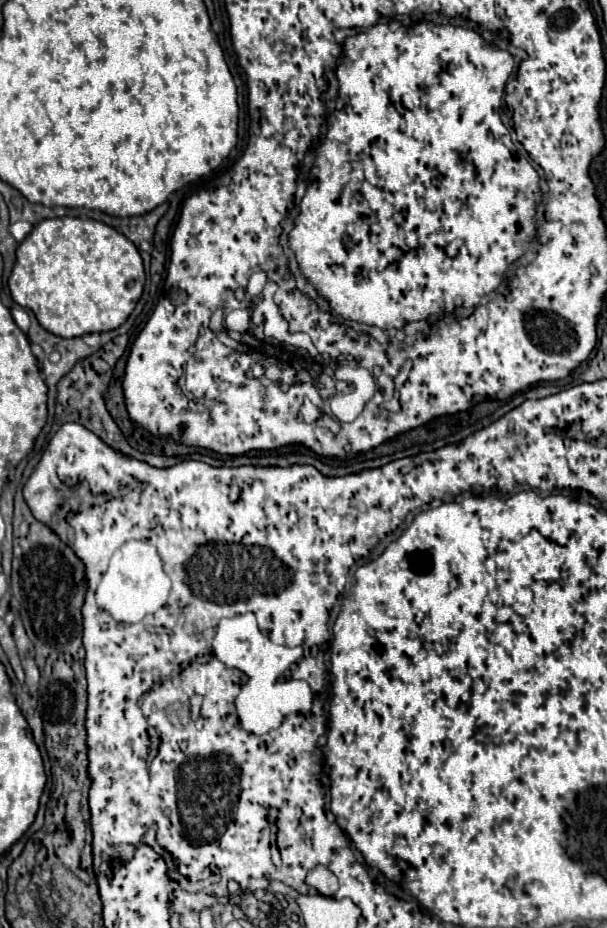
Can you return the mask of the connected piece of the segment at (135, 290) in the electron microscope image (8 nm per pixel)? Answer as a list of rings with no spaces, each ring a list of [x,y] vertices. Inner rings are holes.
[[[50,218],[20,242],[8,286],[14,302],[34,312],[44,330],[74,338],[124,324],[142,296],[144,280],[140,252],[114,228],[94,220]]]

